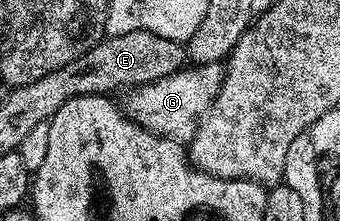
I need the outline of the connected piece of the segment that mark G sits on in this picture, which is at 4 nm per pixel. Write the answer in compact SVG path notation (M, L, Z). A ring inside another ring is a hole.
M222 62L187 65L172 72L172 76L152 80L152 84L133 87L125 95L127 96L126 102L124 101L126 115L148 132L171 138L173 142L189 143L198 130L199 122L206 117L210 107L213 106L225 75L226 68Z

